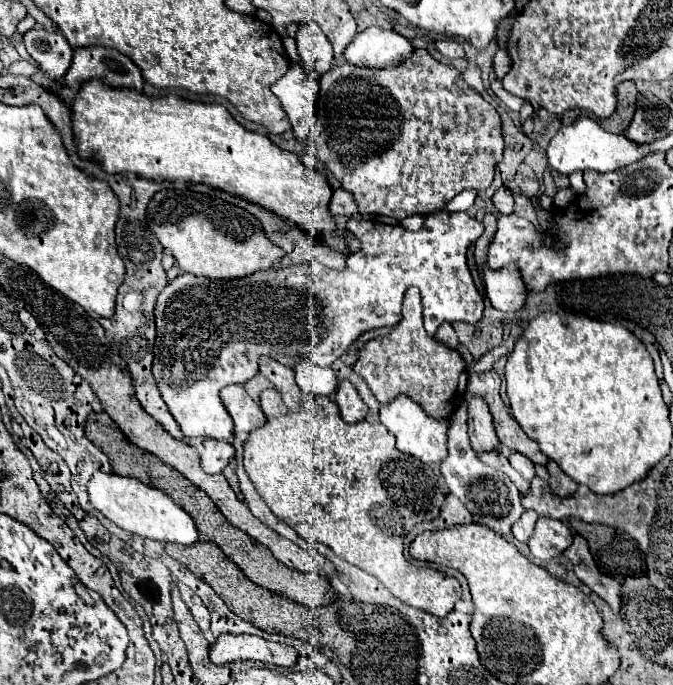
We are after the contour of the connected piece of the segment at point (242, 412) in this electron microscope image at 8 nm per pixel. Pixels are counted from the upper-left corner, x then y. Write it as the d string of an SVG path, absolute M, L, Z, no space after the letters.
M242 384L226 386L220 394L234 420L236 434L246 434L246 432L252 432L252 430L264 426L266 416L262 412L262 408L246 394Z

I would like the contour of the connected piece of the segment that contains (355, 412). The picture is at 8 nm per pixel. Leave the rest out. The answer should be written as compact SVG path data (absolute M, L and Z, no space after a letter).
M348 380L340 382L340 386L338 386L336 394L334 394L334 400L340 406L342 418L348 424L356 424L356 422L368 418L368 406L362 402L362 398L356 392L356 388Z

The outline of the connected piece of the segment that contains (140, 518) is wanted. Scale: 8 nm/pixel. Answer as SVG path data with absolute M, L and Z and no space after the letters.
M96 472L88 482L88 494L96 510L100 510L108 520L112 520L116 526L130 534L158 542L178 542L184 546L192 546L198 540L194 520L178 504L174 504L168 494L146 486L140 480Z

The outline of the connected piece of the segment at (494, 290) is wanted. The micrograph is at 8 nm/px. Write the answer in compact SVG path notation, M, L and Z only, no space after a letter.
M484 262L484 286L486 294L496 310L514 312L520 310L528 300L528 288L524 284L522 272L516 262L504 264L502 268L494 270Z

